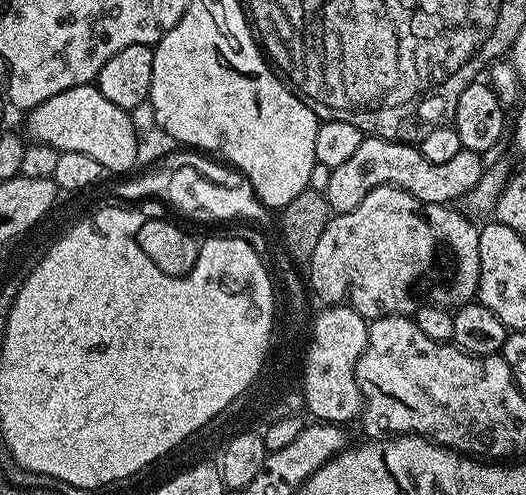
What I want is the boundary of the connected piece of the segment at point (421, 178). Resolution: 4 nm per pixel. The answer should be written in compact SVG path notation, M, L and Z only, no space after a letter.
M365 137L362 145L343 163L332 168L330 185L326 192L328 206L335 214L350 213L366 193L375 187L394 186L409 191L424 203L455 204L455 199L471 196L472 191L482 181L486 170L481 152L461 150L451 161L443 165L434 165L422 157L419 146L402 143L393 138L377 139Z

